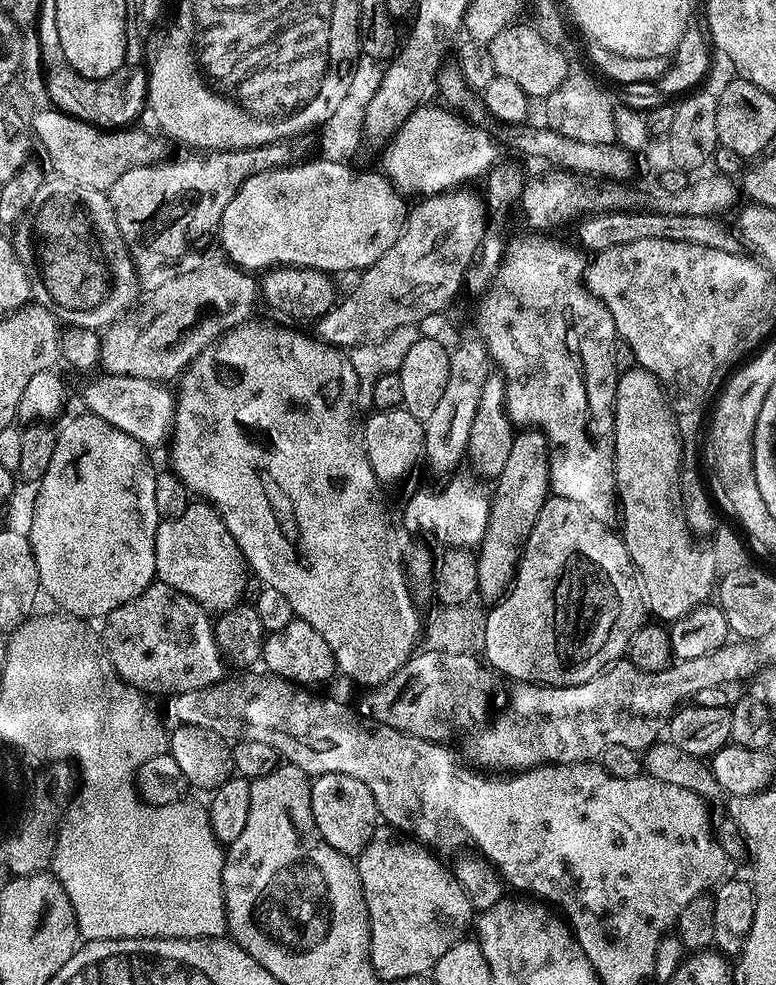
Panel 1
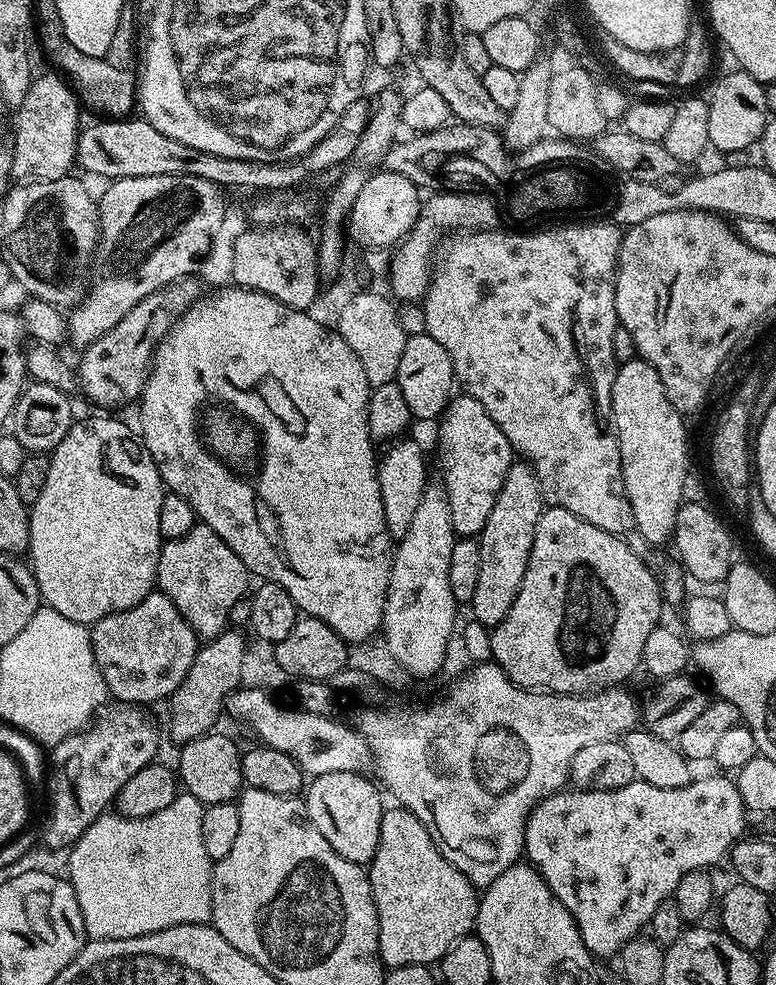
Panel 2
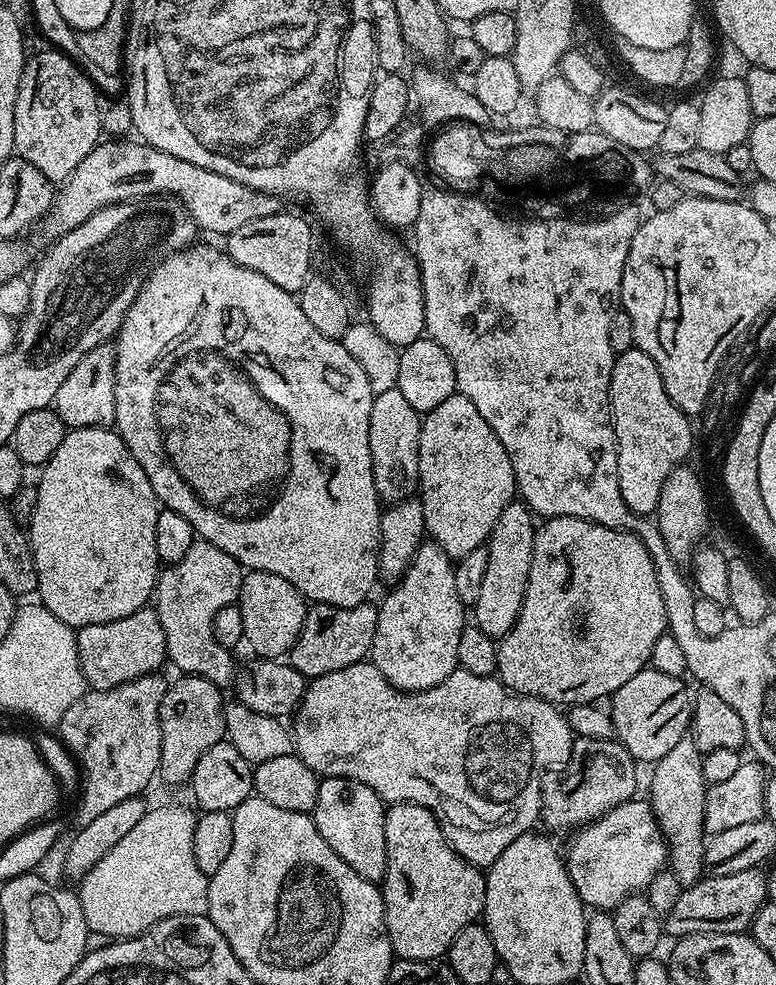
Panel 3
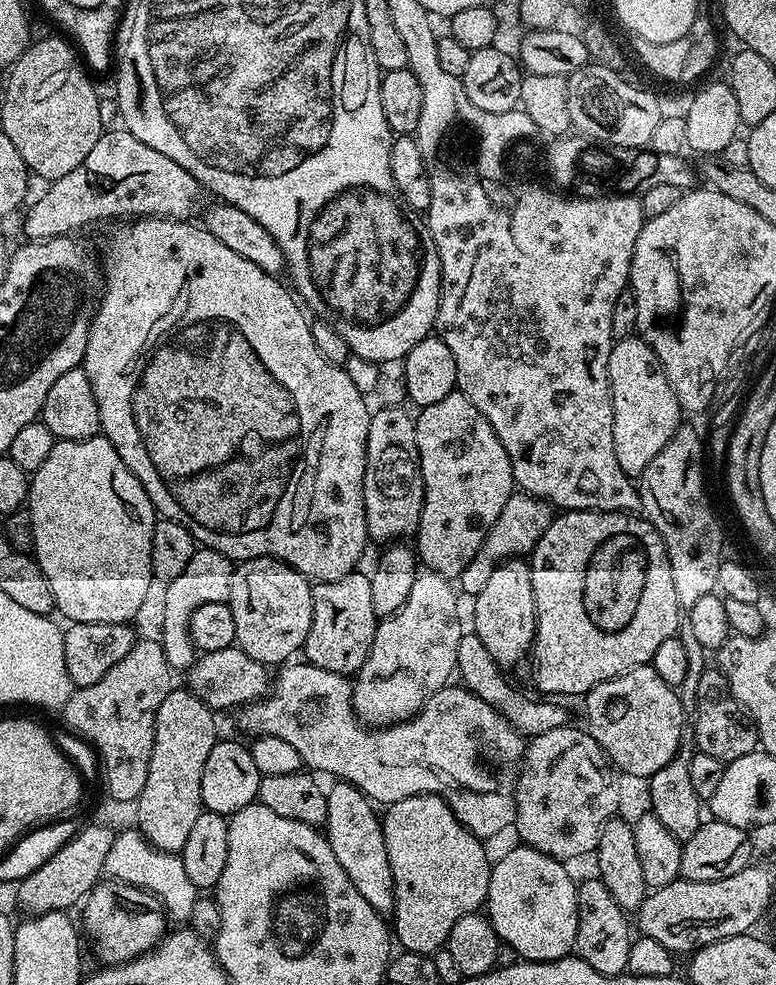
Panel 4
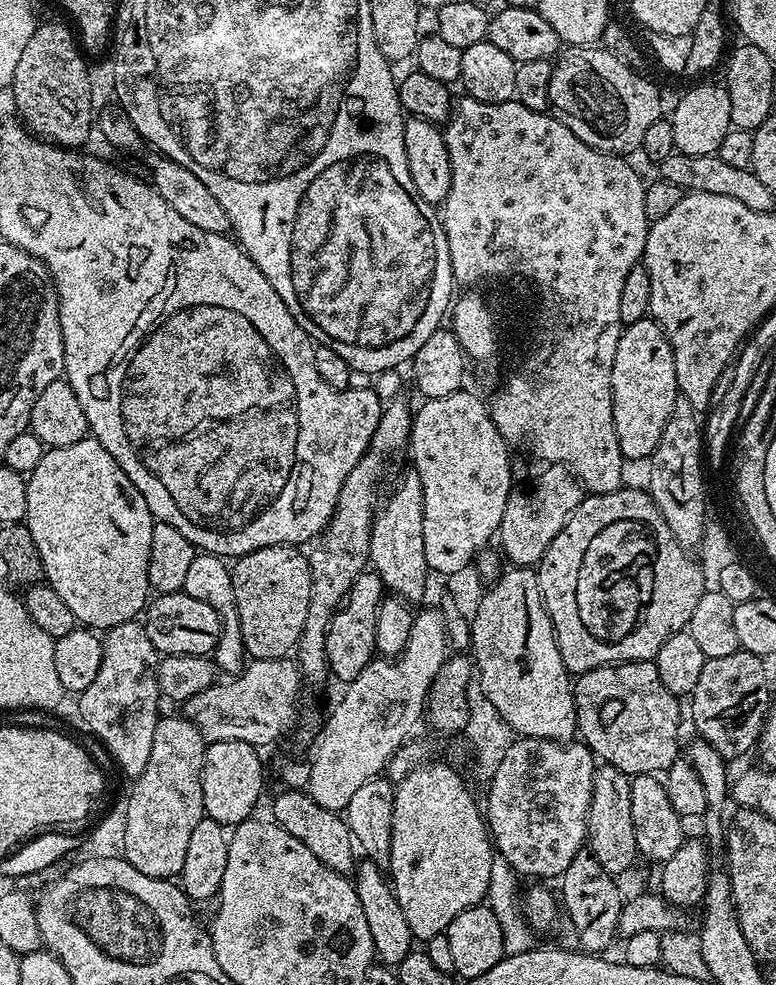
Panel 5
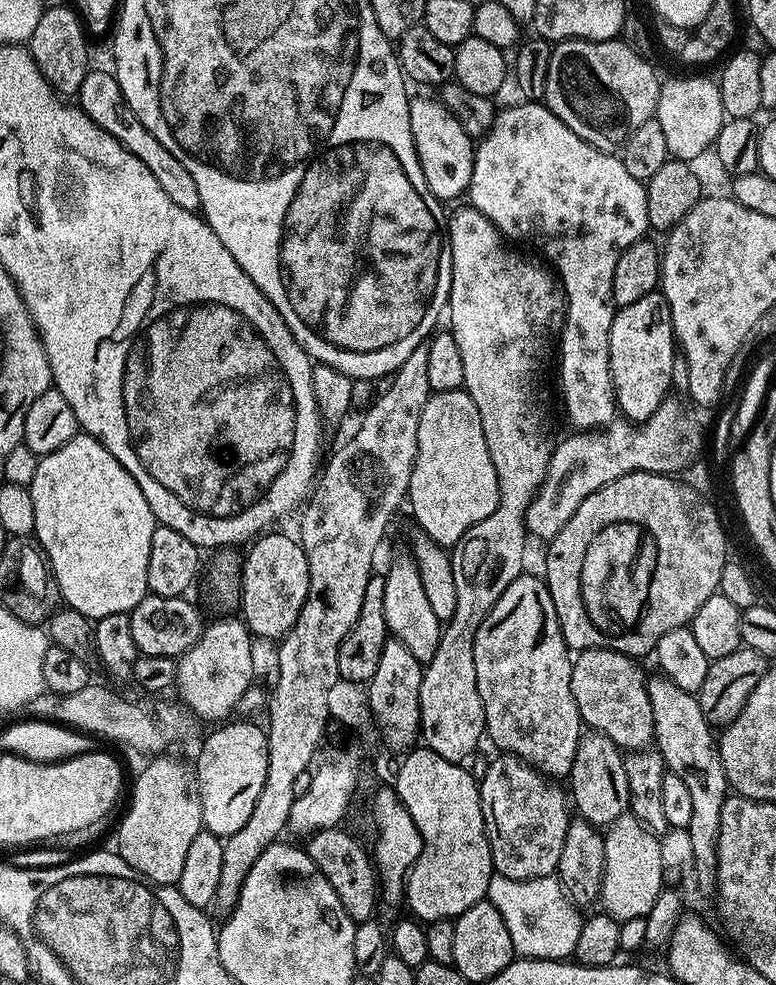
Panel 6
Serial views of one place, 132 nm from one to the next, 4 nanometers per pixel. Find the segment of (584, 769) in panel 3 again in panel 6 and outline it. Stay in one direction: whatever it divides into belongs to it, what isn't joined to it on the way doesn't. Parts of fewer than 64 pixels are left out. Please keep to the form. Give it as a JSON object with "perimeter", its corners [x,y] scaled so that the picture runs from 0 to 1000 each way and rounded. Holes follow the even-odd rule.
{"perimeter":[[[644,765],[644,769],[630,778],[624,784],[624,789],[617,789],[619,797],[619,817],[621,818],[621,830],[626,839],[626,847],[631,855],[631,863],[634,864],[634,880],[642,888],[649,888],[655,892],[662,893],[683,893],[697,892],[700,889],[711,889],[719,879],[719,871],[724,871],[724,855],[729,855],[729,843],[732,842],[732,834],[735,831],[735,812],[727,804],[720,800],[720,795],[713,794],[701,784],[692,782],[680,776],[671,768],[659,765]]]}

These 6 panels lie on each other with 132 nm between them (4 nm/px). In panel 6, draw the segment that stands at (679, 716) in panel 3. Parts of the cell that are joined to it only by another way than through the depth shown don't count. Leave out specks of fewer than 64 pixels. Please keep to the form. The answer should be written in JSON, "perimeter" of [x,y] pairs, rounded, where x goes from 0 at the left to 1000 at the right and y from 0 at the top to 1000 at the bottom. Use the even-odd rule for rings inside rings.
{"perimeter":[[[756,658],[737,671],[737,687],[735,701],[740,705],[740,713],[745,717],[749,732],[762,742],[774,743],[786,753],[791,753],[802,761],[830,761],[843,751],[843,725],[835,704],[836,687],[823,678],[821,671],[812,666],[803,666],[785,658]]]}

